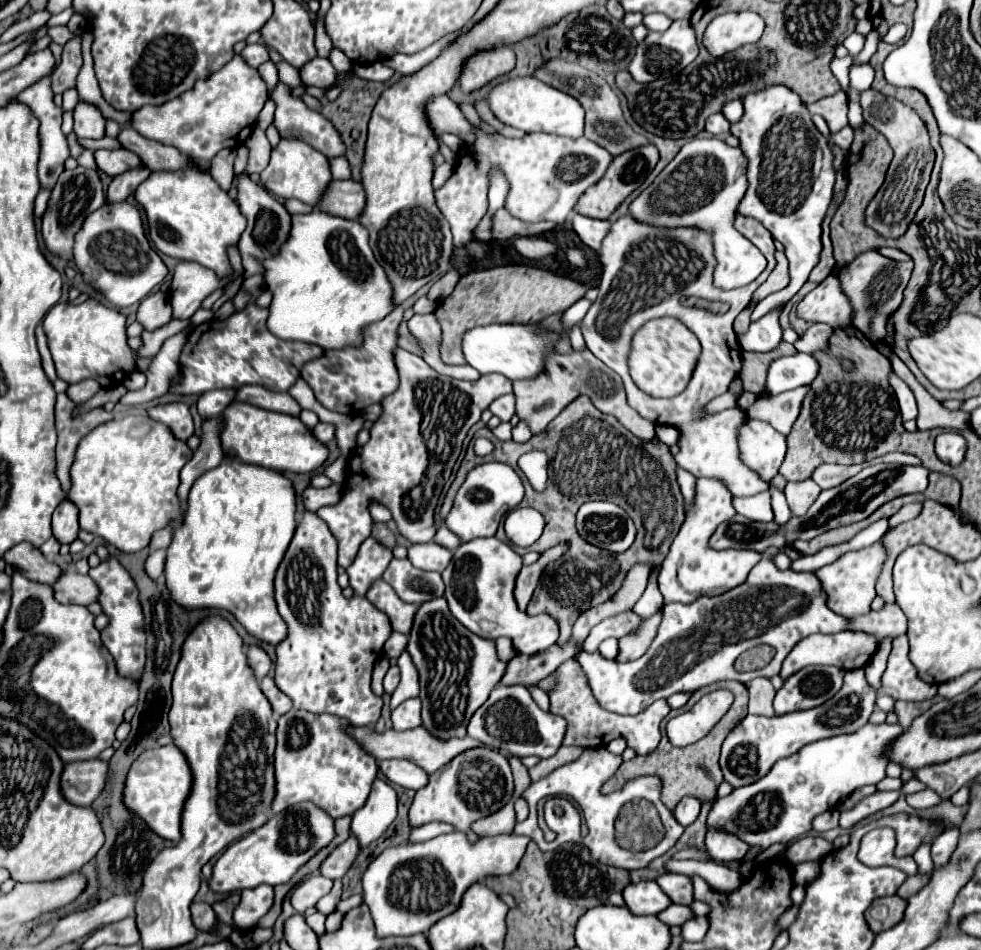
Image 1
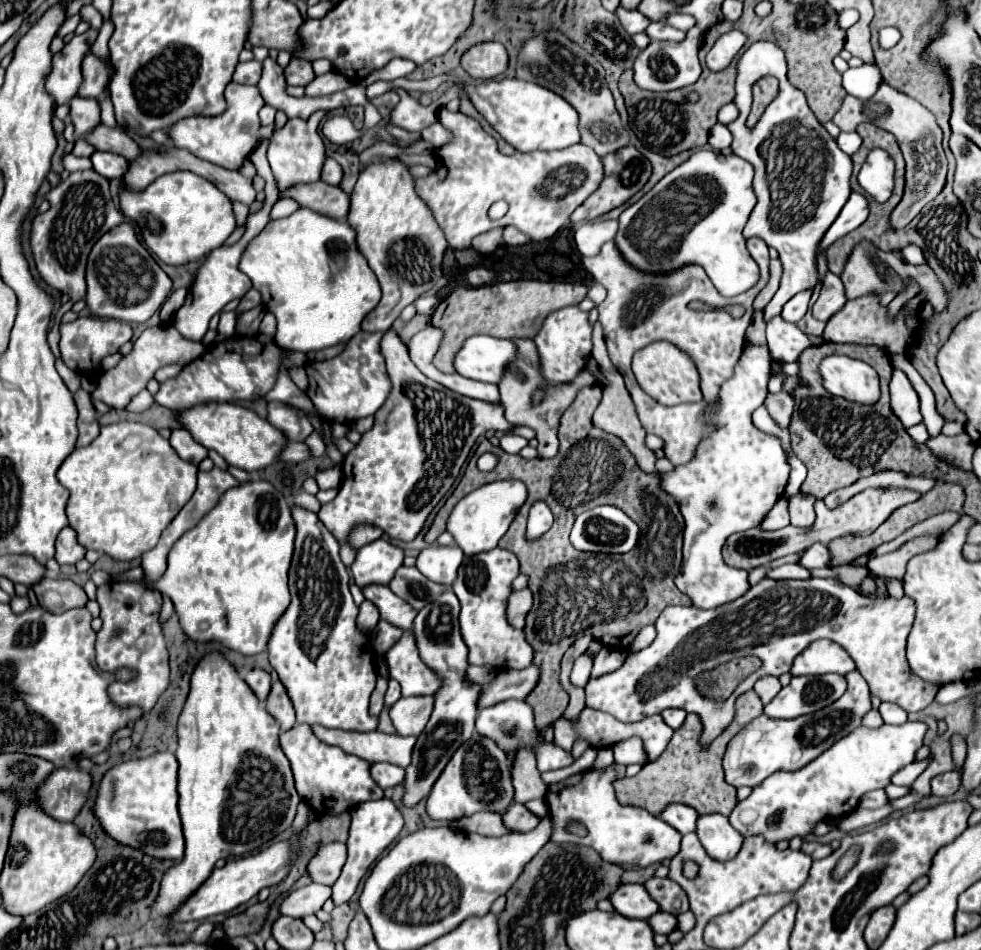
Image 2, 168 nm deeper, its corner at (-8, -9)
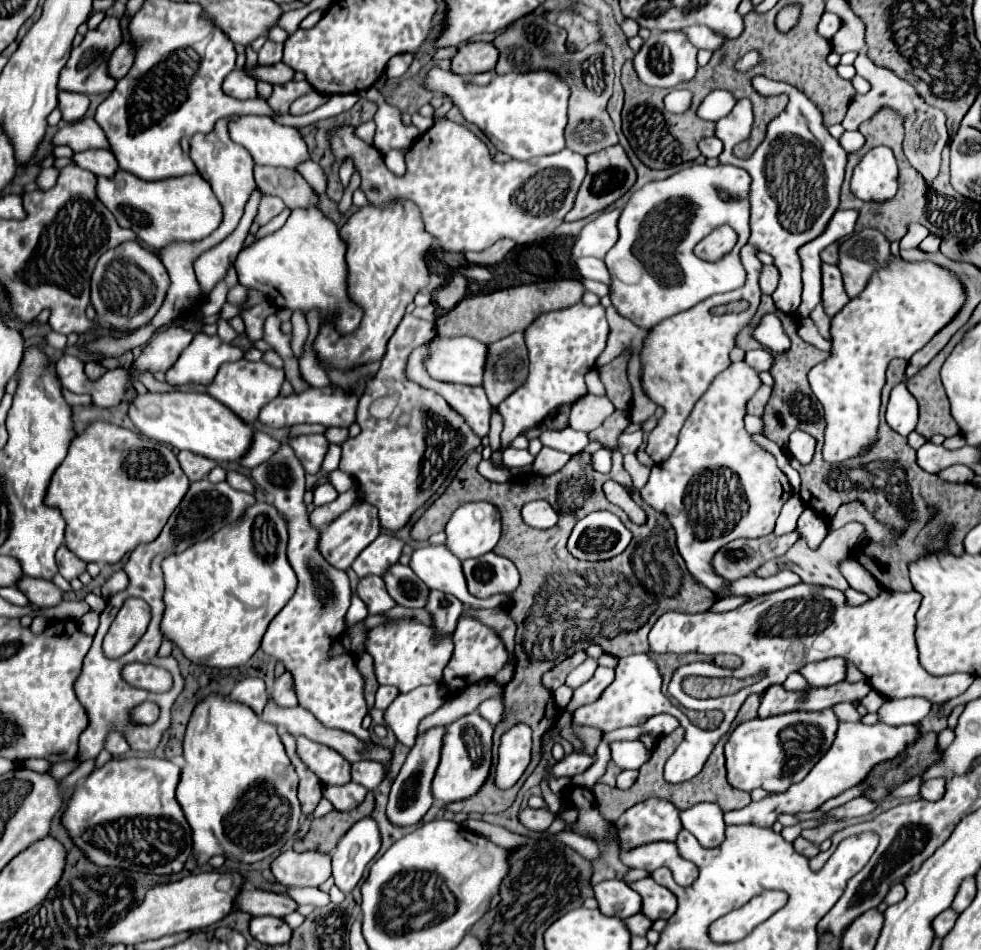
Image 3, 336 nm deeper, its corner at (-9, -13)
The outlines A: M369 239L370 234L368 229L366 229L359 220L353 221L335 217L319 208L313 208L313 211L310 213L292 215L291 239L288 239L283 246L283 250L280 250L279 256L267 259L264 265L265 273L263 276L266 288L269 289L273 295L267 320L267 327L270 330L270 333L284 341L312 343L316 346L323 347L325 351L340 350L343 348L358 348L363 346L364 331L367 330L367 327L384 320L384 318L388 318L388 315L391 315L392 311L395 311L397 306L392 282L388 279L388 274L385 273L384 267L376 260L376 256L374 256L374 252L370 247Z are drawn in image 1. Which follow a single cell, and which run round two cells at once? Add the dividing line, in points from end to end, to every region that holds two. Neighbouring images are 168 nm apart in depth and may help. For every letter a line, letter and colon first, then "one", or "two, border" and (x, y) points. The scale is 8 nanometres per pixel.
A: one

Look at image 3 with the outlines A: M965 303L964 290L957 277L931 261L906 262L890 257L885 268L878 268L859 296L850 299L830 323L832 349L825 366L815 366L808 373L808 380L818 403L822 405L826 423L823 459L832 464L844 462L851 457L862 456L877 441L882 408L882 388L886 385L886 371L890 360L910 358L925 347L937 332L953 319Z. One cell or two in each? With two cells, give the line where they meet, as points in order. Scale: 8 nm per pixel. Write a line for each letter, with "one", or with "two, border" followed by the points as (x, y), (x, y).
A: one

